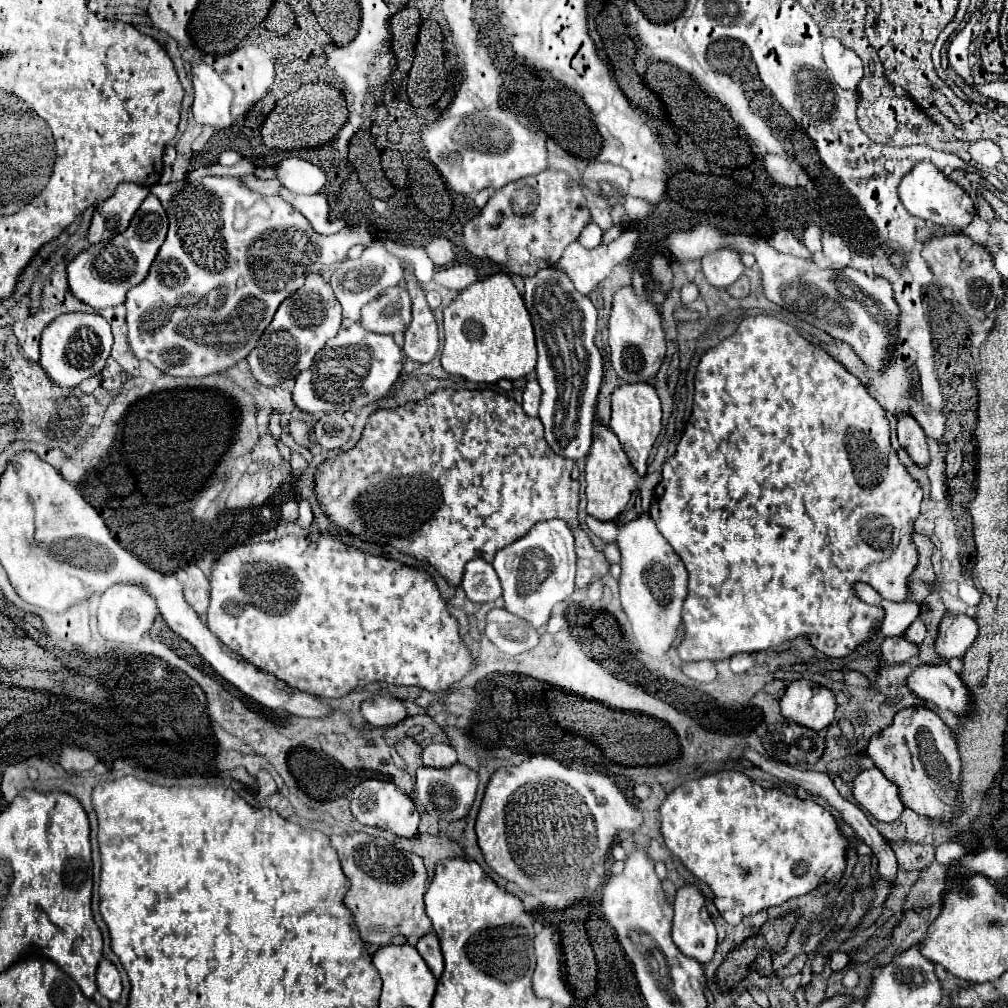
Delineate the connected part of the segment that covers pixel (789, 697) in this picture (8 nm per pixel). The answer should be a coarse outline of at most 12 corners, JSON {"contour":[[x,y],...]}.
{"contour":[[811,680],[789,682],[781,714],[815,732],[835,714],[835,696]]}

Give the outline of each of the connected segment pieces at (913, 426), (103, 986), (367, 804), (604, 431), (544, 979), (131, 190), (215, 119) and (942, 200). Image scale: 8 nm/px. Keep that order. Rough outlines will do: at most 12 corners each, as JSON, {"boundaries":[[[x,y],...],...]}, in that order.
{"boundaries":[[[899,414],[897,436],[909,456],[925,468],[929,448],[909,414]],[[101,958],[97,986],[101,996],[117,1000],[121,978],[113,962]],[[365,780],[351,812],[365,826],[417,836],[419,812],[395,782]],[[599,422],[587,456],[587,514],[617,520],[641,476]],[[551,930],[535,936],[539,998],[571,1004],[561,978],[561,956]],[[119,184],[95,208],[89,242],[121,234],[149,190]],[[203,60],[191,62],[193,116],[227,128],[233,92]],[[929,160],[897,190],[903,206],[937,226],[965,228],[969,194]]]}

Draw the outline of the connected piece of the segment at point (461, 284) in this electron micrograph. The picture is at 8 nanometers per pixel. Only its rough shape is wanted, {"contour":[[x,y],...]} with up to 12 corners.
{"contour":[[467,264],[437,270],[433,280],[451,290],[465,290],[477,280]]}

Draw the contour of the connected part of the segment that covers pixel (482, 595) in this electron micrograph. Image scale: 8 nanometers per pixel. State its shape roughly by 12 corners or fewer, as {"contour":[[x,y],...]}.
{"contour":[[481,558],[467,562],[463,588],[479,604],[495,602],[501,584]]}

